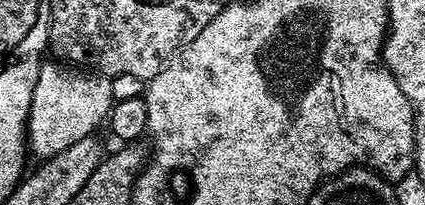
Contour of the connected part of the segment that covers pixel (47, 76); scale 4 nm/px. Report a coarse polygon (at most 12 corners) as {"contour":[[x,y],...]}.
{"contour":[[39,69],[30,154],[50,157],[110,116],[110,78]]}

